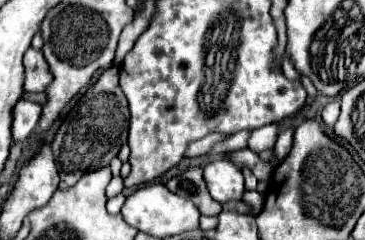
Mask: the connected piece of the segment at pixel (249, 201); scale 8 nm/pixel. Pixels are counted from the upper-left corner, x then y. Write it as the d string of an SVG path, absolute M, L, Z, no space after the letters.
M257 190L246 191L242 201L251 207L252 215L257 216L262 210L264 197Z

